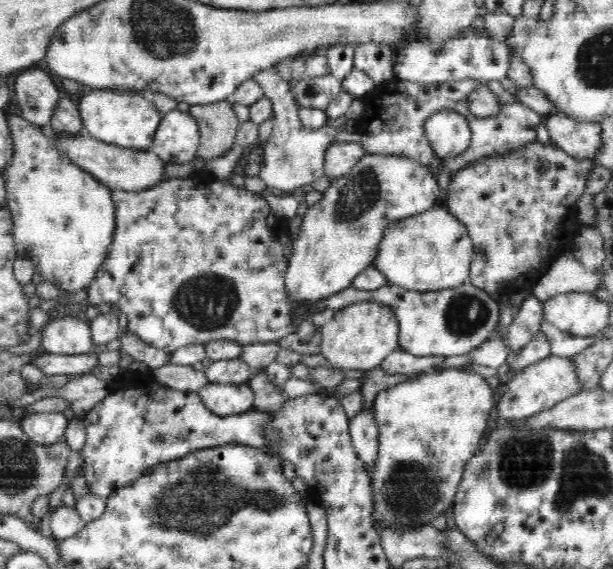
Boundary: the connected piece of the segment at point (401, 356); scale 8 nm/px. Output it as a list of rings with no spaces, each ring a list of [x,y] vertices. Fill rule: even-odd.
[[[397,347],[392,353],[389,353],[380,367],[388,374],[407,374],[416,375],[427,373],[435,366],[443,364],[445,357],[415,357],[413,354],[405,352],[401,347]]]

